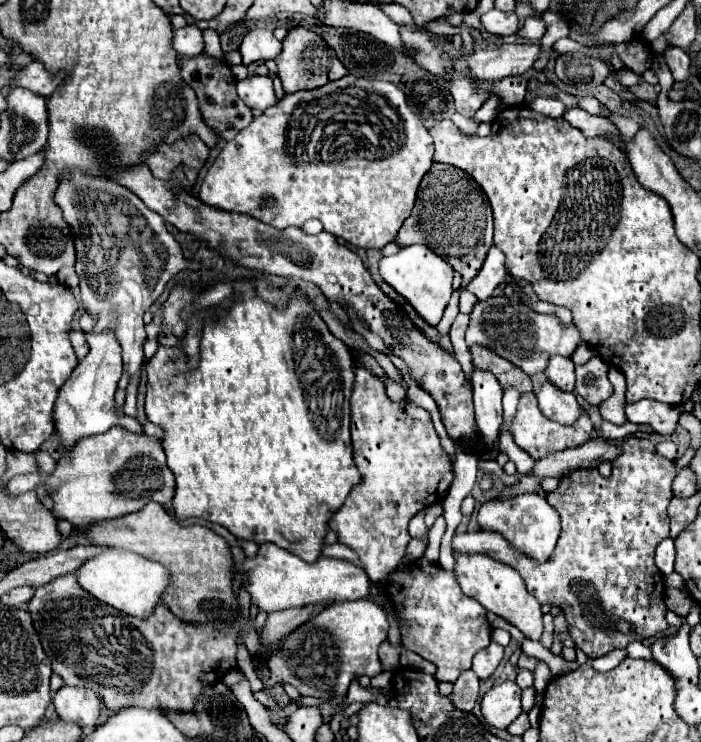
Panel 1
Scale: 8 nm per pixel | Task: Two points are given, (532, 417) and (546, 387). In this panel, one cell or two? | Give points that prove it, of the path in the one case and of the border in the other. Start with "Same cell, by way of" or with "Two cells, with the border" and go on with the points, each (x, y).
Two cells, with the border (535, 395), (540, 411), (543, 411), (543, 414), (548, 419), (552, 419), (552, 421), (562, 425), (572, 425), (574, 423)

